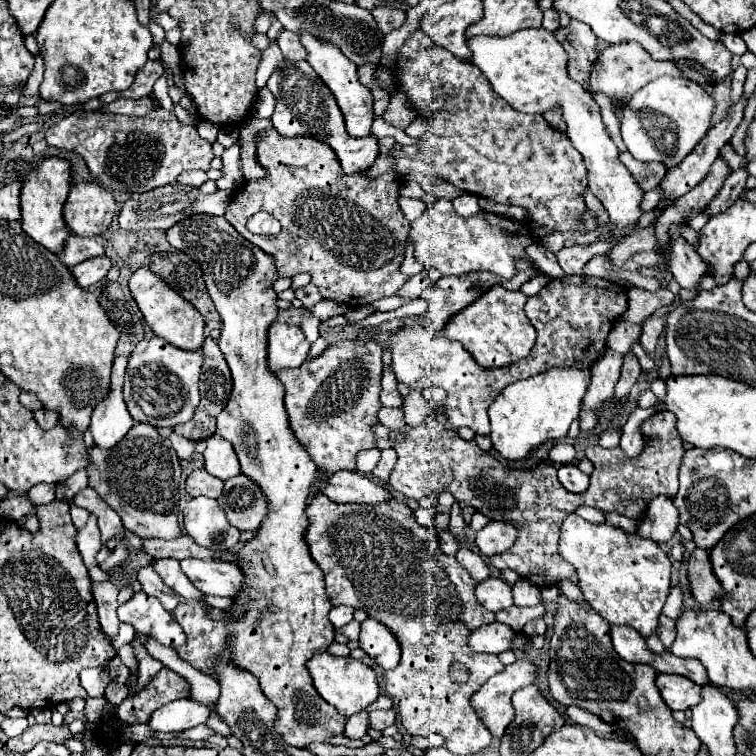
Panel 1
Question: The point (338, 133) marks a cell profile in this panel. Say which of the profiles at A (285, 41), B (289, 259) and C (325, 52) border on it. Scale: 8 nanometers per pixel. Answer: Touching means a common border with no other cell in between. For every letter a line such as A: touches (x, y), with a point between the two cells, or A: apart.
A: touches (294, 62)
B: touches (321, 142)
C: touches (336, 102)

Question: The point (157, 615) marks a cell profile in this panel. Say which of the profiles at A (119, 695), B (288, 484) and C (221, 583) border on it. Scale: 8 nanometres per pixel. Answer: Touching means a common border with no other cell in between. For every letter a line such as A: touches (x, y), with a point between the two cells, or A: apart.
A: apart
B: touches (182, 629)
C: apart

